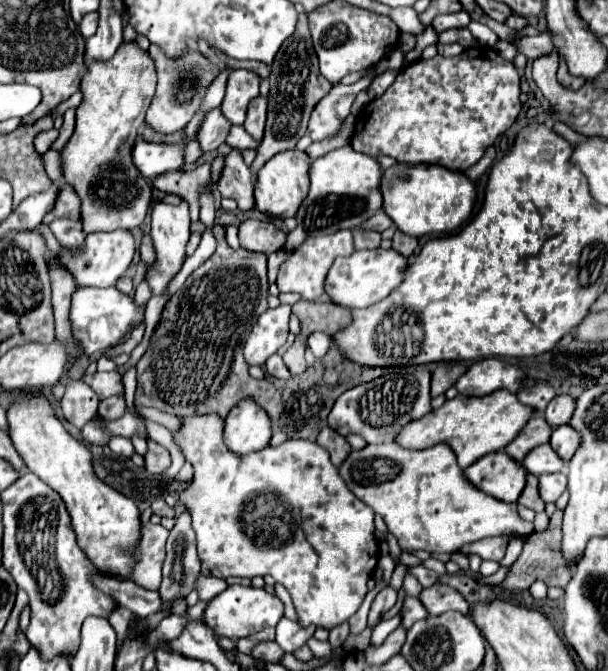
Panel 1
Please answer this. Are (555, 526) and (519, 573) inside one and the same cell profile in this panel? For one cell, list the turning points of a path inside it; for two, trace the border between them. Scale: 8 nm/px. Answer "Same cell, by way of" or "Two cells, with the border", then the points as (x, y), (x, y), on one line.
Same cell, by way of (539, 546)

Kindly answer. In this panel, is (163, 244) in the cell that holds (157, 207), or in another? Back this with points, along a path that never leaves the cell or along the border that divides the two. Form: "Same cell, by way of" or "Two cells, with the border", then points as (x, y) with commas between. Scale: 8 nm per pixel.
Same cell, by way of (171, 241)

